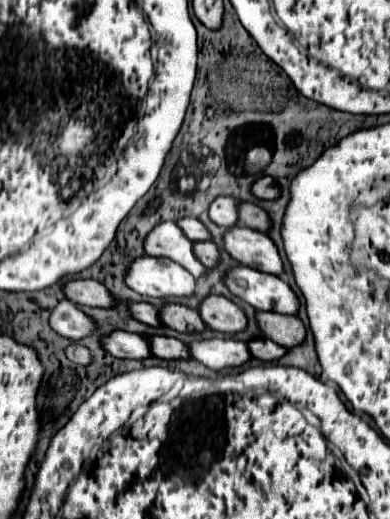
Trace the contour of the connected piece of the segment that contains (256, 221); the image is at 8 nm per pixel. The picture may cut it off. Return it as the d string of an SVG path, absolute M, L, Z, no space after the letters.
M239 202L239 224L265 232L269 228L269 218L267 218L267 212L261 210L259 206L251 202Z

